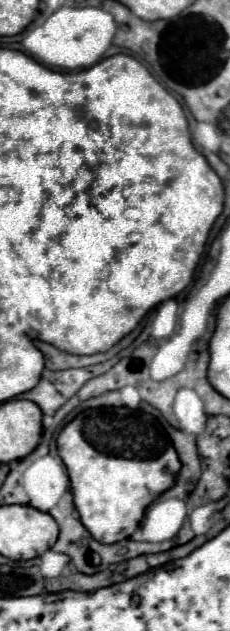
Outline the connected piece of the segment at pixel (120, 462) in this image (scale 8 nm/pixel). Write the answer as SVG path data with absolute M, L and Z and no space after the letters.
M113 406L87 408L61 430L61 434L57 436L57 452L67 466L73 504L79 512L79 518L89 534L103 544L115 544L119 540L131 538L131 534L139 528L145 508L163 492L173 488L175 476L179 474L179 456L175 456L171 438L163 430L161 422L153 414L147 414L143 410Z

